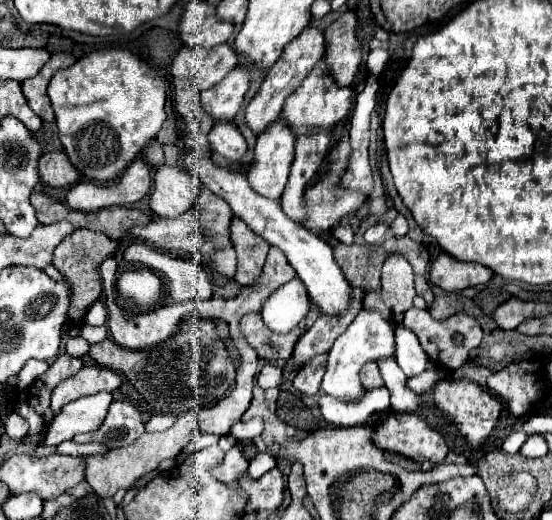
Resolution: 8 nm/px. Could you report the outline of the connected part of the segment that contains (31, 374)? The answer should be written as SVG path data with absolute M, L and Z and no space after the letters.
M27 360L25 368L17 374L17 388L31 386L47 368L49 368L49 364L43 360Z

